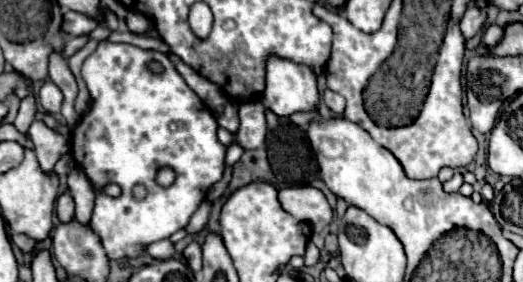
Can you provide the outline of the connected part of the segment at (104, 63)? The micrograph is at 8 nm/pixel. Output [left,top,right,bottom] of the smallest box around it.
[71,41,227,259]

